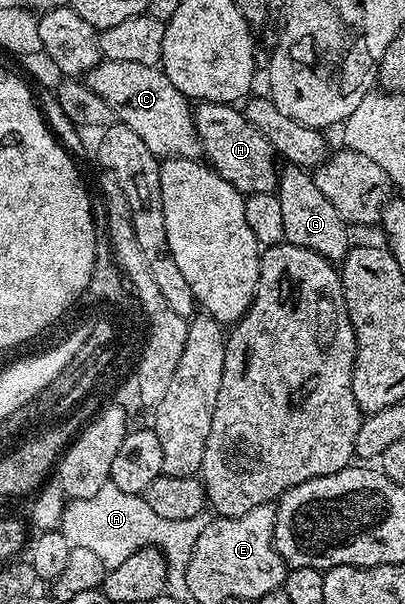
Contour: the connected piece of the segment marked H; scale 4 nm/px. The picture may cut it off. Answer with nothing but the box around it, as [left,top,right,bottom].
[194,101,280,195]

